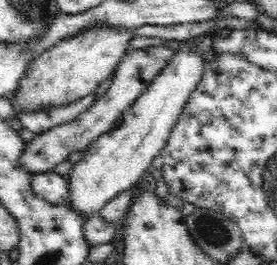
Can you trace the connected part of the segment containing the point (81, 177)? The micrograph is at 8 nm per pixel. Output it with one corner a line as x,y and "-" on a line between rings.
184,46
179,51
175,51
170,63
165,65
157,77
151,81
149,87
141,95
138,95
136,100
133,100
133,103
128,107
129,109
121,115
121,118
117,119
114,128
93,140
82,151
82,159
75,163
74,168
70,171
68,180
70,209
73,209
74,213
87,219
87,217
99,212
118,193
130,189
146,177
147,168
150,167
151,160
164,148
177,117
181,115
184,103
188,101
189,95
195,90
201,79
204,67
205,61
202,59
200,52
198,52
198,48
191,50

